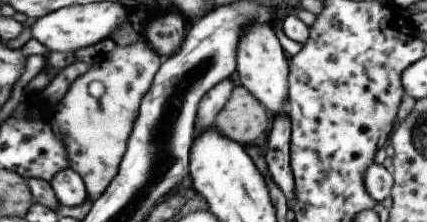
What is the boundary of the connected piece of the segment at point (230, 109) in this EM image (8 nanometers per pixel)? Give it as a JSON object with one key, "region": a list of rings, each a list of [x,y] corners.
{"region":[[[234,86],[228,101],[217,113],[214,127],[240,145],[249,146],[263,138],[271,116],[265,105],[244,86]]]}

